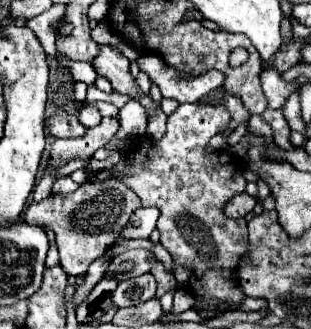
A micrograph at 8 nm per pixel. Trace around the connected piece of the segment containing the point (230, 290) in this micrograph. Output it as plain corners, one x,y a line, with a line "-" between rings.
193,103
193,105
179,105
179,109
169,115
167,121
167,133
161,141
155,139
139,139
139,143
133,147
131,153
127,153
125,161
121,165
115,165
113,171
129,171
129,175
121,175
117,179
123,179
127,187
131,187
137,197
141,199
143,207
157,207
161,211
161,217
157,221
157,229
161,231
161,245
171,253
175,265
191,269
191,279
187,281
189,291
193,291
199,297
213,297
229,305
231,309
237,309
245,293
237,285
237,267
241,259
245,259
249,251
249,237
247,237
247,222
245,219
231,219
225,217
223,207
227,201
245,191
247,181
241,175
245,169
245,163
237,161
231,153
227,157
221,157
223,153
207,153
205,145
215,133
223,133
223,129
229,123
229,113
227,109
205,105
205,103

